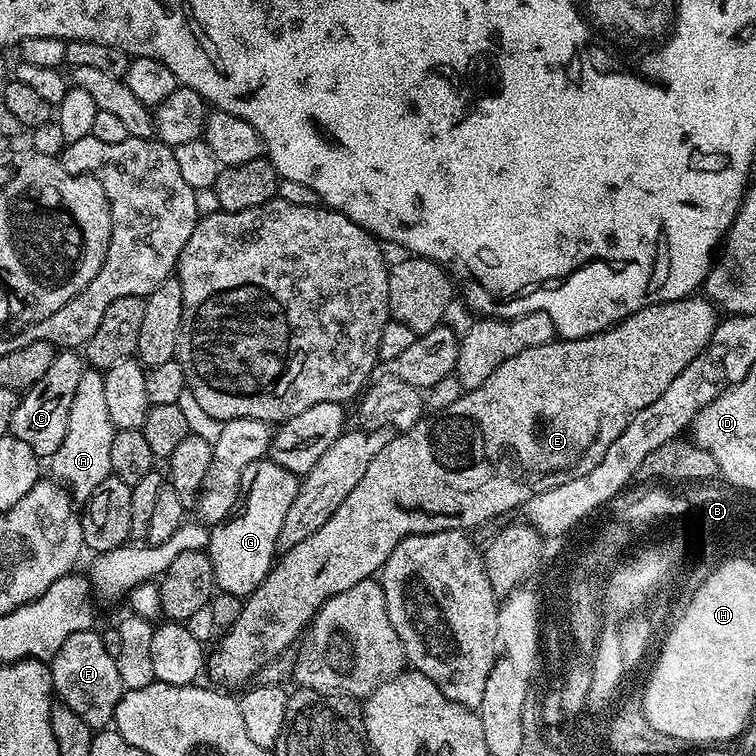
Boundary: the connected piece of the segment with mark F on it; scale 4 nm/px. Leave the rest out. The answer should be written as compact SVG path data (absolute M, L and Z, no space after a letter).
M89 630L87 632L75 632L62 642L62 650L53 656L50 661L52 670L52 691L58 697L59 703L65 704L82 722L86 722L93 730L104 730L113 723L116 715L118 702L123 698L126 691L122 678L118 674L115 656L106 654L106 646L102 642L100 632Z

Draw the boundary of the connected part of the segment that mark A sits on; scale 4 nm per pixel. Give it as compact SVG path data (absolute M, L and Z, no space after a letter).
M91 366L85 367L82 378L74 389L74 402L70 402L66 438L62 438L62 446L58 446L58 450L50 458L51 475L70 490L73 501L88 501L90 494L94 494L98 487L98 482L112 475L110 442L114 442L116 431L118 430L110 422L110 413L106 407L104 372Z

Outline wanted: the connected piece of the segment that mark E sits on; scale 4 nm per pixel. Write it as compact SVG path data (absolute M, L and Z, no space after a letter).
M693 294L684 296L680 300L666 300L662 304L646 306L642 310L630 314L613 328L607 328L605 332L595 332L592 336L583 336L577 340L554 338L548 344L530 346L526 350L522 350L522 354L514 354L514 358L506 358L506 362L502 362L502 366L498 366L498 370L494 370L494 374L490 374L490 378L486 378L486 382L482 382L482 386L465 391L458 398L458 402L446 406L446 410L442 410L436 415L425 415L414 426L405 428L399 434L393 435L388 444L382 446L382 450L378 450L378 454L374 454L374 458L370 458L370 466L366 466L366 474L362 474L362 478L358 478L358 486L354 486L354 490L350 490L350 494L346 494L342 506L338 506L338 510L334 510L334 514L330 514L330 518L326 518L326 526L318 526L318 530L314 530L314 534L310 534L310 538L306 538L303 542L298 542L293 548L287 549L273 563L272 569L268 572L268 577L246 597L242 606L242 614L238 614L238 622L234 622L234 626L219 637L220 645L213 652L211 649L210 655L207 657L206 676L213 680L209 681L216 686L228 686L224 684L240 684L250 679L267 660L268 656L276 656L279 652L284 652L291 646L292 642L299 636L300 631L302 634L311 625L312 620L316 617L317 610L328 601L330 596L342 594L342 590L350 590L350 586L358 586L358 582L363 580L373 579L383 568L386 558L390 558L394 546L398 546L398 542L402 542L402 538L430 532L480 528L487 520L496 520L499 516L514 511L515 508L523 509L530 498L534 498L554 486L564 484L566 481L579 476L589 476L594 470L594 466L598 466L598 462L602 462L606 450L610 450L614 438L618 438L618 434L622 434L626 430L626 426L632 421L634 414L638 410L650 406L650 402L659 398L662 390L666 390L666 386L670 386L670 382L674 382L674 378L678 378L678 374L682 374L682 370L686 370L686 366L690 366L690 362L694 362L694 358L698 358L701 350L712 341L714 330L721 319L721 313L713 301L703 295Z

